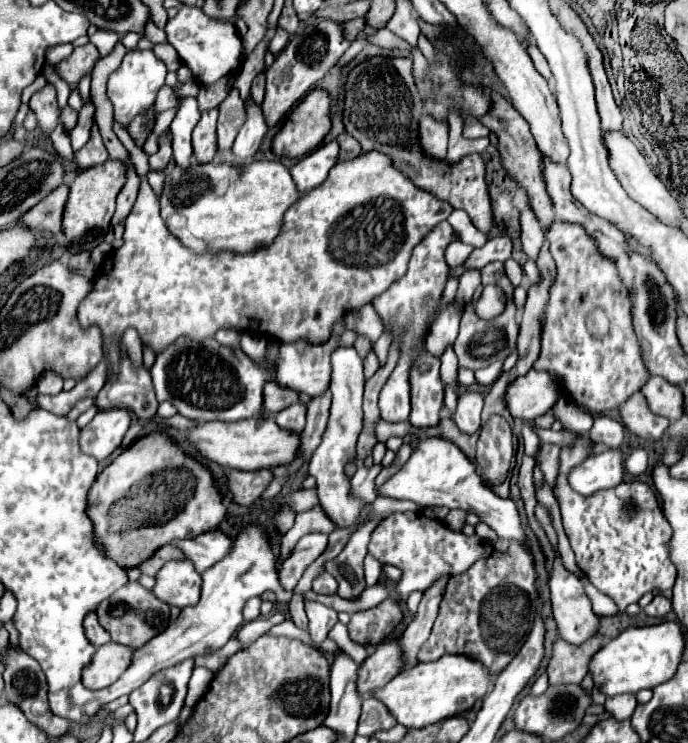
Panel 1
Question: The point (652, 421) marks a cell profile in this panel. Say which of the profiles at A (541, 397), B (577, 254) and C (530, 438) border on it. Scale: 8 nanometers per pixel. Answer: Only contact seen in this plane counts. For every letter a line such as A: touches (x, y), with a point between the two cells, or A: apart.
A: apart
B: touches (628, 397)
C: apart

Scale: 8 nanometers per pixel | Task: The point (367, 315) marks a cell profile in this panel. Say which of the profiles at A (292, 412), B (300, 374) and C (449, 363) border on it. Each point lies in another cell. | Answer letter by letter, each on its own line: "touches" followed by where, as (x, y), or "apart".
A: apart
B: touches (352, 330)
C: apart

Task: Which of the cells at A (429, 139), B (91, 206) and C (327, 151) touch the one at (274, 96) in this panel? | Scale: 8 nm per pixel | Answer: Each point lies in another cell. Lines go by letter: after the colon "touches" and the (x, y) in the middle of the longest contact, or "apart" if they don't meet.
A: apart
B: apart
C: apart

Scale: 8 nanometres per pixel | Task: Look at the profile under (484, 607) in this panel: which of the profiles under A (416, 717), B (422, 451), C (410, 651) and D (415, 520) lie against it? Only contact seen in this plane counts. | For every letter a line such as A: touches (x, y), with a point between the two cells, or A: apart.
A: touches (464, 654)
B: touches (510, 539)
C: touches (434, 621)
D: touches (473, 562)

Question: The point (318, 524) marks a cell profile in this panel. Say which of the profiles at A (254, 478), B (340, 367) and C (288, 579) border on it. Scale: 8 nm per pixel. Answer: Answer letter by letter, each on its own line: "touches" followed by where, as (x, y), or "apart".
A: apart
B: touches (326, 515)
C: touches (302, 537)

